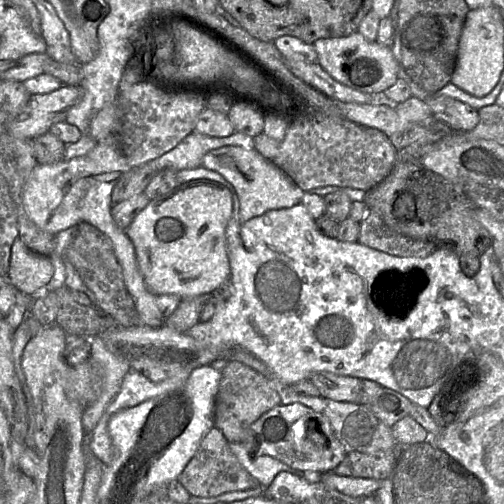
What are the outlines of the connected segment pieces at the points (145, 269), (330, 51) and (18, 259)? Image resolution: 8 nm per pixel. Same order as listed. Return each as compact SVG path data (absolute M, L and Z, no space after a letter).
M207 179L181 183L168 194L153 199L126 228L134 244L137 264L147 288L155 295L176 295L181 299L210 294L229 281L230 262L226 228L232 217L231 192L222 184Z
M358 31L337 38L318 39L313 43L317 62L336 81L367 94L383 94L398 79L398 65L390 47L366 40Z
M17 238L11 248L9 282L27 296L37 297L46 289L53 275L50 257L29 249Z

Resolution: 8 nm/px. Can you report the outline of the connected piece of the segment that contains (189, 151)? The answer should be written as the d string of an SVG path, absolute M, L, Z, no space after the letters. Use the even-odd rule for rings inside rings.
M193 131L175 148L138 168L153 168L155 173L164 169L179 171L198 168L207 152L224 146L252 150L254 142L252 137L239 132L233 132L227 137L211 137Z

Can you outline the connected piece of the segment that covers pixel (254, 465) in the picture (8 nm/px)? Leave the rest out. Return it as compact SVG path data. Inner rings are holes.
M230 443L232 453L238 458L248 473L256 478L258 486L268 487L274 478L282 471L301 474L303 472L292 469L287 464L271 456L252 457L241 443Z

